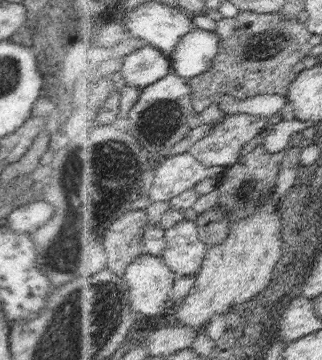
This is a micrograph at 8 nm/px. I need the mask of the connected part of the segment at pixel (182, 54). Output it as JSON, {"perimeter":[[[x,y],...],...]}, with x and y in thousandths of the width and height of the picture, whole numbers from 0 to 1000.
{"perimeter":[[[624,75],[584,92],[559,114],[556,133],[531,158],[537,192],[584,225],[655,197],[686,144],[686,100]]]}

